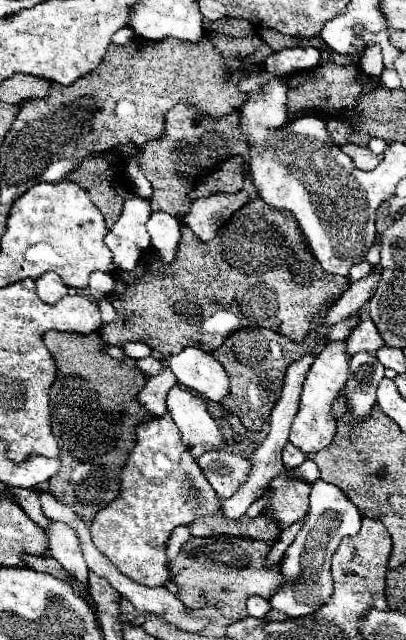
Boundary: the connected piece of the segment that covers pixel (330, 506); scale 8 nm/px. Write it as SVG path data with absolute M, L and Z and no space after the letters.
M318 479L312 485L310 511L306 523L280 561L280 571L288 575L288 583L280 587L274 593L274 597L268 599L272 609L278 609L288 617L298 619L316 613L318 607L324 607L334 593L331 573L332 555L345 536L354 536L359 532L361 523L362 515L358 513L356 505L346 497L346 493L340 487L334 487L332 483Z

